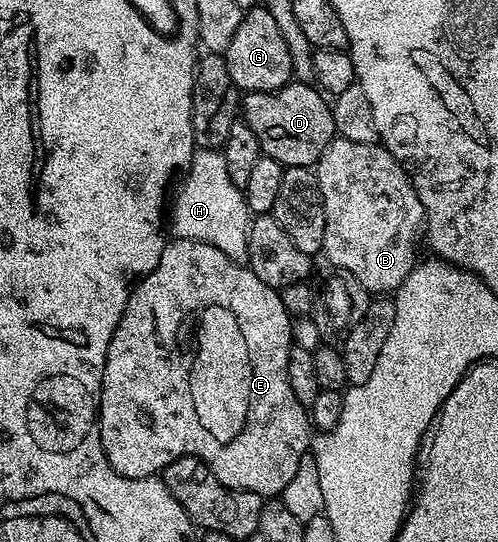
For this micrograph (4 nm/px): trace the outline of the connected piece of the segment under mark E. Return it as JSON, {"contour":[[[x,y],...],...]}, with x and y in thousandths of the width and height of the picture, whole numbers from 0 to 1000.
{"contour":[[[349,439],[335,445],[329,465],[321,465],[321,487],[313,487],[313,494],[305,494],[305,502],[297,502],[287,513],[277,515],[269,522],[257,546],[257,561],[249,568],[249,583],[241,583],[241,598],[233,598],[233,613],[225,613],[225,627],[217,635],[217,657],[209,672],[209,694],[205,696],[205,736],[197,740],[197,795],[201,797],[201,812],[205,814],[209,841],[217,849],[217,856],[225,856],[225,863],[233,871],[241,871],[241,878],[305,882],[323,876],[333,860],[345,856],[345,849],[353,849],[371,838],[386,838],[392,845],[400,845],[404,852],[410,852],[414,862],[430,873],[434,886],[442,886],[442,893],[450,893],[460,904],[514,908],[524,911],[528,921],[534,923],[564,913],[566,904],[578,900],[578,891],[584,889],[586,878],[594,878],[594,863],[602,863],[602,849],[618,836],[627,823],[627,780],[616,751],[606,749],[602,738],[594,738],[594,731],[586,723],[586,708],[578,708],[578,657],[582,655],[582,640],[586,637],[584,596],[586,585],[572,572],[560,537],[546,533],[538,524],[530,524],[530,517],[522,517],[522,509],[514,509],[514,502],[506,502],[500,491],[484,483],[468,483],[464,476],[450,472],[450,465],[442,465],[442,458],[426,458],[426,450],[410,450],[402,443]]]}

